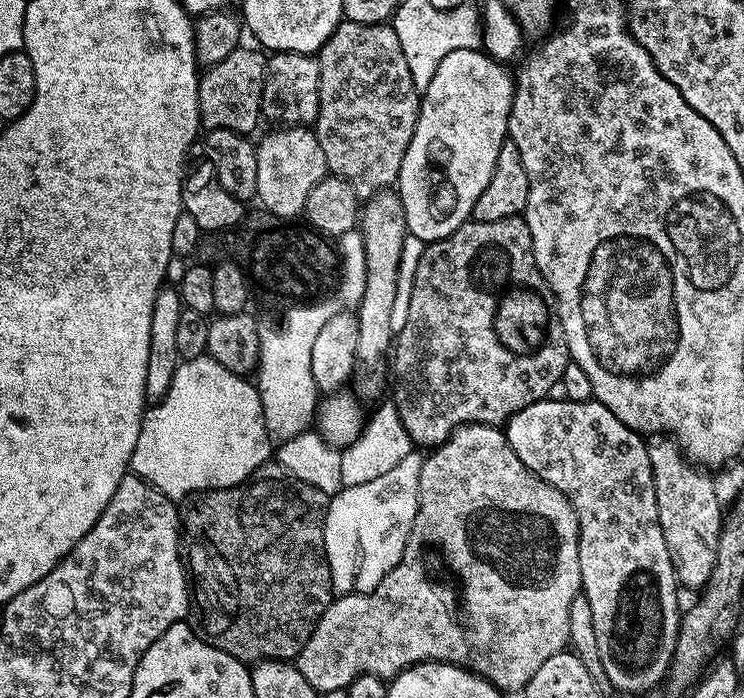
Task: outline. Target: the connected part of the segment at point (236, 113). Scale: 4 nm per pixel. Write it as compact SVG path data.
M241 46L235 48L222 62L207 69L201 75L198 86L198 106L200 122L205 129L221 128L241 134L252 134L262 124L262 90L268 65L265 53L259 47Z

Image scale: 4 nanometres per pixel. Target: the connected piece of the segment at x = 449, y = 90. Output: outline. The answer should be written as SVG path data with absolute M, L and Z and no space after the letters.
M458 50L454 54L446 54L446 58L438 62L438 70L434 70L430 86L426 86L421 95L414 138L410 138L410 146L406 146L406 158L402 158L398 177L398 195L409 233L421 242L444 240L469 223L474 202L478 202L482 190L486 190L486 186L490 186L490 178L494 178L498 154L508 139L510 110L516 93L513 73L504 68L507 67L501 61L492 59L483 50Z

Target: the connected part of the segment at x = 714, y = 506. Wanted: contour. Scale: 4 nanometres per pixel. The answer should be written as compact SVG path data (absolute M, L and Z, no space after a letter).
M656 434L647 441L654 470L654 494L658 498L658 522L670 550L679 587L703 590L709 587L720 541L722 507L714 494L713 477L689 460L670 436Z

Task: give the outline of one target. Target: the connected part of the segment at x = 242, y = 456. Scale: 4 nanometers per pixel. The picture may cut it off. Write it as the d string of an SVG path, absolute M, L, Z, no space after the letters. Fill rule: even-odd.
M205 354L193 360L181 360L166 398L145 411L144 418L140 421L140 433L130 468L147 484L157 488L163 496L173 502L180 502L193 492L241 484L254 474L254 470L269 463L273 452L274 444L266 430L262 402L255 383L228 372L226 366L219 364L213 356Z

